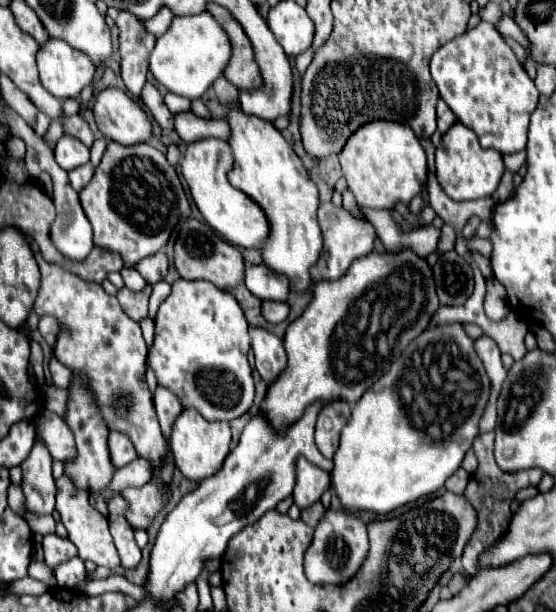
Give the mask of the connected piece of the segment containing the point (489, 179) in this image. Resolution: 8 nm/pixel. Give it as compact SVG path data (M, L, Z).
M456 122L444 136L440 146L436 148L436 178L440 188L454 200L454 202L462 202L462 200L478 200L478 198L486 198L492 196L500 178L504 174L504 166L502 166L502 154L496 150L486 150L478 144L476 134L462 126L460 122Z

